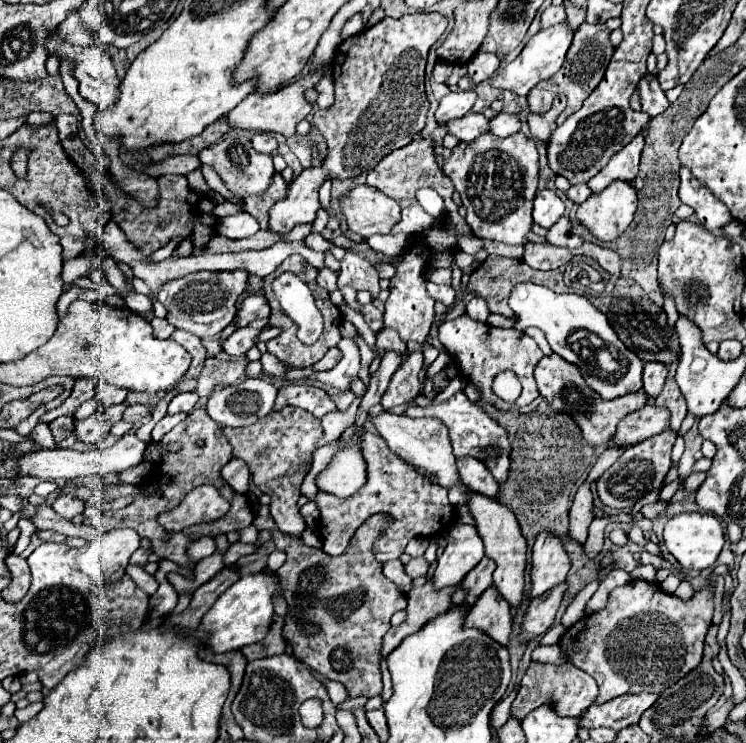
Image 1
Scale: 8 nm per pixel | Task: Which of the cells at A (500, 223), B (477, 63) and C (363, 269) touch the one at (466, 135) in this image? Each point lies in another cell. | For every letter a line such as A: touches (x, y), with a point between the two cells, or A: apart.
A: touches (475, 138)
B: apart
C: apart

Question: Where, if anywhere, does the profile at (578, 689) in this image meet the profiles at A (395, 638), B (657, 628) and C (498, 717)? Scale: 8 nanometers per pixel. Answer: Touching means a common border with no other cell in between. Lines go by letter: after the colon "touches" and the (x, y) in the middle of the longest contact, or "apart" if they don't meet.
A: apart
B: touches (589, 675)
C: touches (511, 703)

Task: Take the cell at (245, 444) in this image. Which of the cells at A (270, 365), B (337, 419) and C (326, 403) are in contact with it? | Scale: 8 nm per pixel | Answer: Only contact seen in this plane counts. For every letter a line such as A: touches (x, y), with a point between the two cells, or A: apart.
A: apart
B: touches (323, 433)
C: touches (299, 407)

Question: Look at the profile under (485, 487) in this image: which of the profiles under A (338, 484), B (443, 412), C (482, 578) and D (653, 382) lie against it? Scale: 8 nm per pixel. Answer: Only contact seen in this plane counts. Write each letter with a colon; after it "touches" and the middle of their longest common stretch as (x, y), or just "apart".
A: apart
B: touches (482, 464)
C: apart
D: apart

